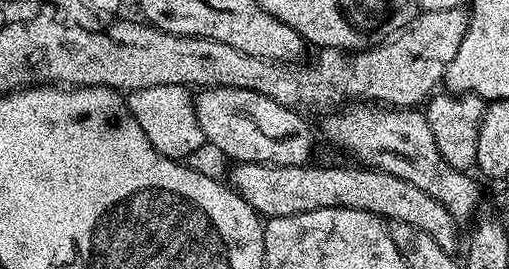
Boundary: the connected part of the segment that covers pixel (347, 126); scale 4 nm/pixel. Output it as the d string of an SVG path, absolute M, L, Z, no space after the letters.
M350 103L327 117L330 118L322 125L323 135L344 152L355 153L363 166L391 173L396 179L404 179L404 183L412 183L412 187L420 187L420 191L432 195L436 203L444 203L459 223L469 222L479 212L482 193L477 183L470 178L469 172L452 167L444 155L440 155L440 147L436 147L436 138L432 136L432 127L428 127L425 112L414 107Z

